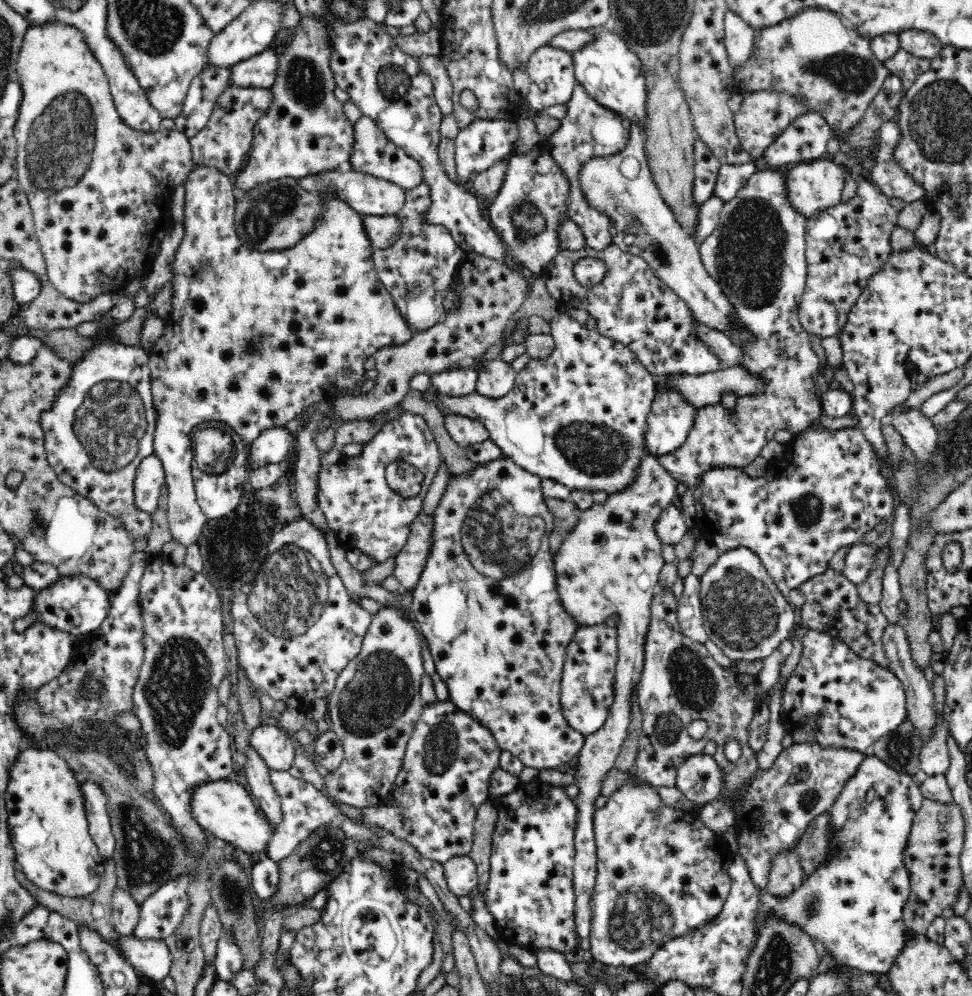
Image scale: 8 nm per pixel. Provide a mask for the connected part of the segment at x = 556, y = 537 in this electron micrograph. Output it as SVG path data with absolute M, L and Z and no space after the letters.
M548 498L546 499L546 505L550 513L554 515L555 525L551 529L551 535L549 536L550 550L554 554L570 532L574 530L575 524L578 524L581 511L571 501Z

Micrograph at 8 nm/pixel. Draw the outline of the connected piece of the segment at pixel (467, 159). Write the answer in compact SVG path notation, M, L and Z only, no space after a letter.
M477 120L458 133L455 138L456 181L460 186L469 188L471 178L504 159L518 138L516 122L504 120Z

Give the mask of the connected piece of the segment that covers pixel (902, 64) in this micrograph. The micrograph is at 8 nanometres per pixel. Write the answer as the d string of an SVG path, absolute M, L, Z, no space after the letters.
M900 48L890 60L885 60L883 63L890 74L898 75L902 81L902 96L904 97L918 75L930 68L931 60L918 58Z

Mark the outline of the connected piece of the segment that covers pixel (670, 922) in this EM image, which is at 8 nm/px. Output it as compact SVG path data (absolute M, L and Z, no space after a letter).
M634 778L634 784L630 786L620 787L608 800L608 804L604 808L595 809L592 819L594 821L594 832L597 846L597 878L593 891L593 901L591 907L591 931L588 936L591 942L591 952L594 958L603 964L610 966L636 966L649 961L654 953L666 941L672 940L674 937L682 936L690 929L700 928L706 925L708 921L714 920L719 913L722 913L722 908L726 903L728 895L731 891L731 877L729 876L729 867L733 861L734 852L731 851L725 838L710 832L710 834L700 834L700 838L696 840L694 836L694 824L692 816L686 816L682 809L674 809L662 803L662 799L656 795L654 786L641 782Z

